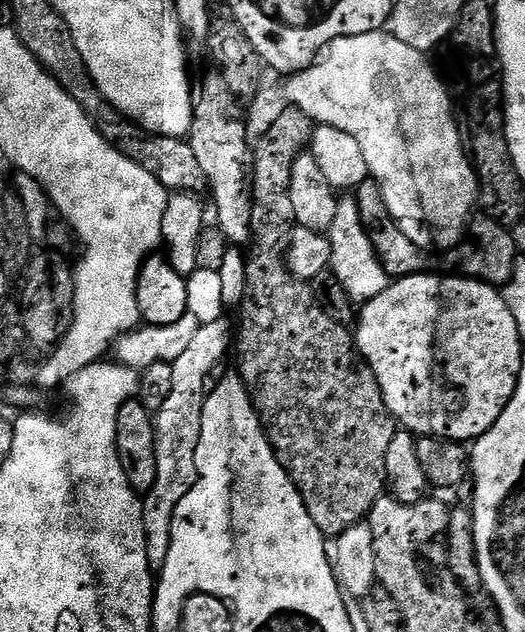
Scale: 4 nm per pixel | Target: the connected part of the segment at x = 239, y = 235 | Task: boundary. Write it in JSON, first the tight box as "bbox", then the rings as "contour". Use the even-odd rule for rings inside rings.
{"bbox":[188,73,254,248],"contour":[[[221,73],[210,74],[202,83],[193,87],[194,95],[194,119],[190,125],[188,141],[192,152],[196,152],[196,161],[206,177],[208,194],[214,197],[214,210],[218,213],[217,229],[221,230],[227,243],[234,248],[249,247],[250,229],[252,228],[252,204],[254,203],[254,179],[252,167],[254,165],[254,151],[252,138],[246,135],[246,126],[238,119],[239,105]]]}

